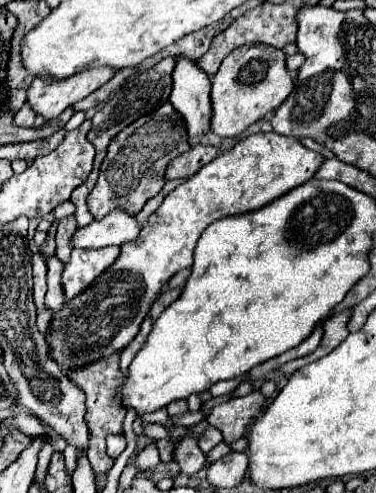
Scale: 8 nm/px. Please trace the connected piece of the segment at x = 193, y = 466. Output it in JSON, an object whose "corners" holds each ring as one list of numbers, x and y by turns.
{"corners":[[208,421,198,423,191,426,188,437,184,437,172,451,172,459,182,467,182,473,186,475,194,475,204,467,206,455,200,451,200,447,196,445,196,439,209,427]]}

